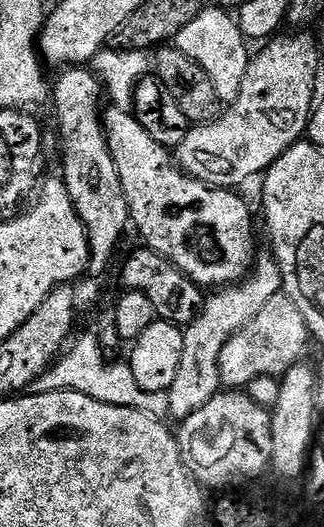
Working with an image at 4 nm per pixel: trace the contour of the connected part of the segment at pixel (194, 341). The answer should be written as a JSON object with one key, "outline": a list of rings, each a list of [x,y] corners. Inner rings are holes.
{"outline":[[[261,256],[255,262],[254,268],[243,281],[235,287],[224,287],[213,292],[204,302],[204,309],[184,329],[182,343],[182,364],[178,366],[178,375],[169,387],[167,395],[170,399],[169,414],[176,419],[188,417],[198,407],[206,407],[215,393],[221,392],[218,359],[222,355],[222,347],[238,331],[242,331],[270,303],[270,299],[281,296],[282,275],[271,256]]]}

